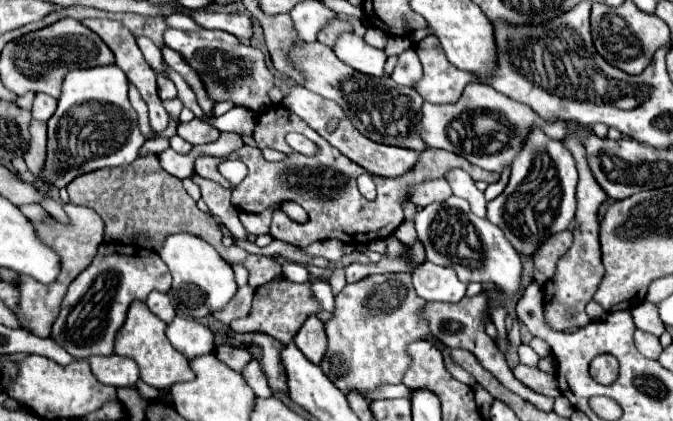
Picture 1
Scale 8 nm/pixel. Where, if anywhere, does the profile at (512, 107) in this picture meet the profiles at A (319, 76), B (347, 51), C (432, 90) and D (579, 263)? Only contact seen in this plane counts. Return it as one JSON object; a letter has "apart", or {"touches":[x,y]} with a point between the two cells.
{"A":{"touches":[420,126]},"B":"apart","C":{"touches":[453,102]},"D":{"touches":[566,128]}}

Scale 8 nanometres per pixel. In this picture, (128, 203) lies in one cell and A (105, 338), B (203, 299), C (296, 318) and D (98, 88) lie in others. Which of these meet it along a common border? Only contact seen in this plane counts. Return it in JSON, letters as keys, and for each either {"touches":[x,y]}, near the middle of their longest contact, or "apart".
{"A":{"touches":[131,243]},"B":{"touches":[201,239]},"C":{"touches":[268,281]},"D":{"touches":[102,168]}}

